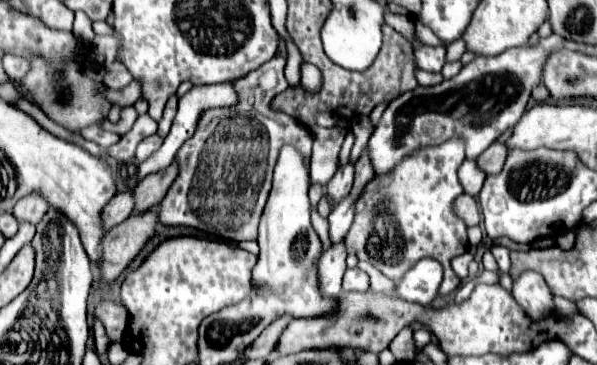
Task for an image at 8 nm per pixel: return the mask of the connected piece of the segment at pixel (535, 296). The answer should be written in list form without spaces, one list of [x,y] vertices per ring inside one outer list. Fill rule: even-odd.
[[[525,271],[513,279],[513,299],[527,311],[531,319],[543,319],[549,311],[555,311],[551,291],[543,277],[535,271]]]

